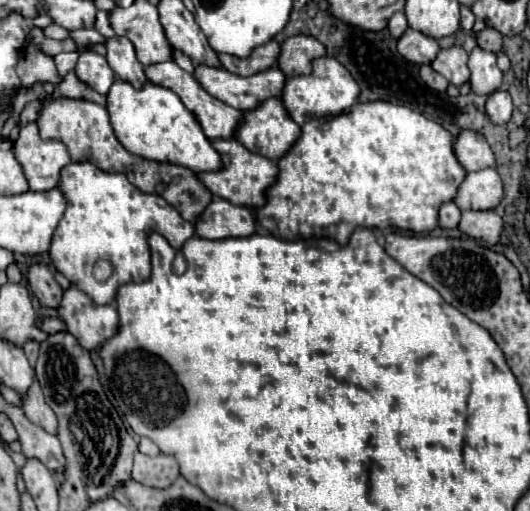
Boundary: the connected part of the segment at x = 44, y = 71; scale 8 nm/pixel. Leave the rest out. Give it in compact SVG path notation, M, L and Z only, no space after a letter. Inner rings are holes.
M29 44L23 58L17 64L17 74L23 86L31 86L35 82L59 82L55 62L49 54L41 50L39 44Z

